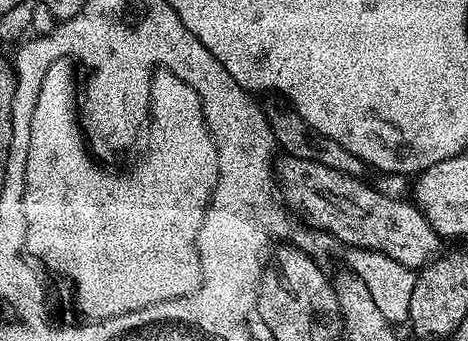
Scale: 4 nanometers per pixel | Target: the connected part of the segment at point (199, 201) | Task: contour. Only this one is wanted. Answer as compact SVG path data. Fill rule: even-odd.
M59 59L58 61L54 61L54 65L50 65L50 69L46 69L46 77L42 77L42 85L38 89L38 97L36 98L36 104L34 105L34 117L30 117L30 149L26 153L26 177L24 178L24 196L22 197L22 213L26 217L25 252L27 252L33 260L41 259L54 274L61 275L62 278L69 279L69 281L72 282L72 291L76 294L76 307L84 314L83 318L88 321L99 321L101 319L109 319L110 317L118 317L119 315L125 315L126 313L134 313L138 309L146 309L150 305L158 305L162 301L174 301L175 299L181 299L187 295L193 295L194 292L200 288L200 282L202 281L202 261L198 257L198 229L202 229L202 221L208 212L208 206L210 205L212 194L214 193L214 185L218 185L218 149L216 148L214 137L206 125L204 103L198 97L198 93L194 88L190 85L186 85L184 80L179 79L173 71L165 71L163 69L153 70L152 84L150 85L150 101L148 102L148 117L150 122L146 127L146 135L148 131L148 152L145 153L144 160L142 160L133 171L128 171L125 175L115 175L114 172L107 171L107 169L104 168L107 166L97 162L92 152L88 149L83 131L80 130L80 120L78 118L78 75L76 79L76 71L72 67L75 67L73 60Z

